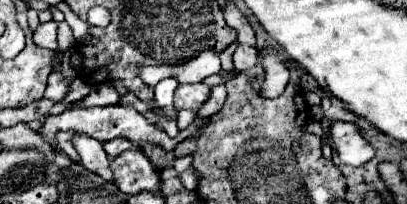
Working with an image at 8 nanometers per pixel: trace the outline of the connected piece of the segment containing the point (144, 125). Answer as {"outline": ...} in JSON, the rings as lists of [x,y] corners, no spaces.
{"outline":[[[117,104],[117,106],[95,106],[95,108],[73,108],[73,110],[67,110],[63,114],[57,114],[57,116],[47,116],[43,126],[39,128],[39,134],[43,134],[43,138],[47,138],[47,142],[51,142],[51,146],[55,146],[55,150],[59,150],[55,134],[61,132],[61,130],[87,134],[87,136],[91,136],[91,138],[95,138],[99,142],[109,142],[113,138],[127,138],[131,142],[151,140],[151,142],[163,146],[165,150],[173,150],[179,144],[177,138],[169,138],[163,130],[149,124],[135,108],[121,106],[121,104]]]}

